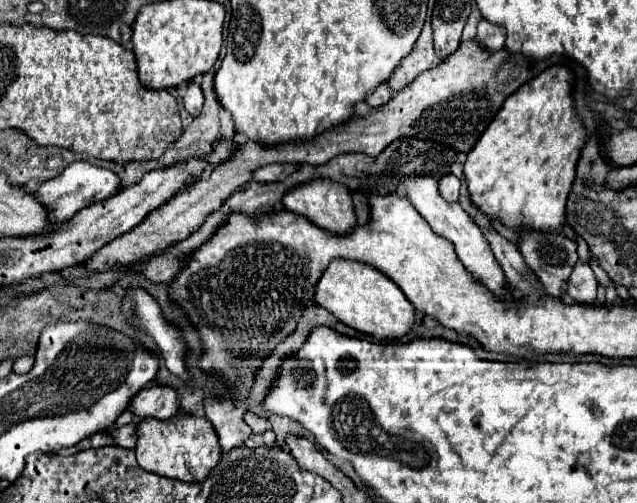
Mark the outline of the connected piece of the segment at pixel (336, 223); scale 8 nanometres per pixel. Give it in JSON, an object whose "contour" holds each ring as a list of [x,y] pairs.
{"contour":[[[314,179],[314,181],[300,183],[300,185],[292,187],[282,197],[282,203],[284,203],[286,209],[308,217],[312,223],[316,223],[318,227],[328,229],[332,233],[348,233],[356,225],[354,205],[352,205],[352,199],[350,199],[346,187],[336,183],[336,181],[332,181],[332,179]]]}

